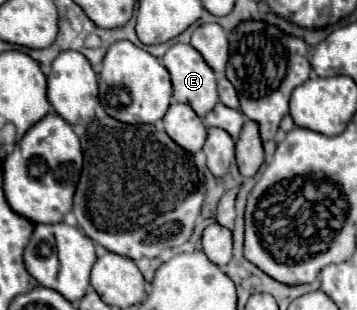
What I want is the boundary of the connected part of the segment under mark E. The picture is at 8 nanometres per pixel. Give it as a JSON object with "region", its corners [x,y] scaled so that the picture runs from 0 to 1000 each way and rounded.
{"region":[[[490,139],[451,197],[479,235],[485,313],[501,332],[535,339],[557,377],[613,332],[602,229],[574,203],[552,158],[518,139]]]}

